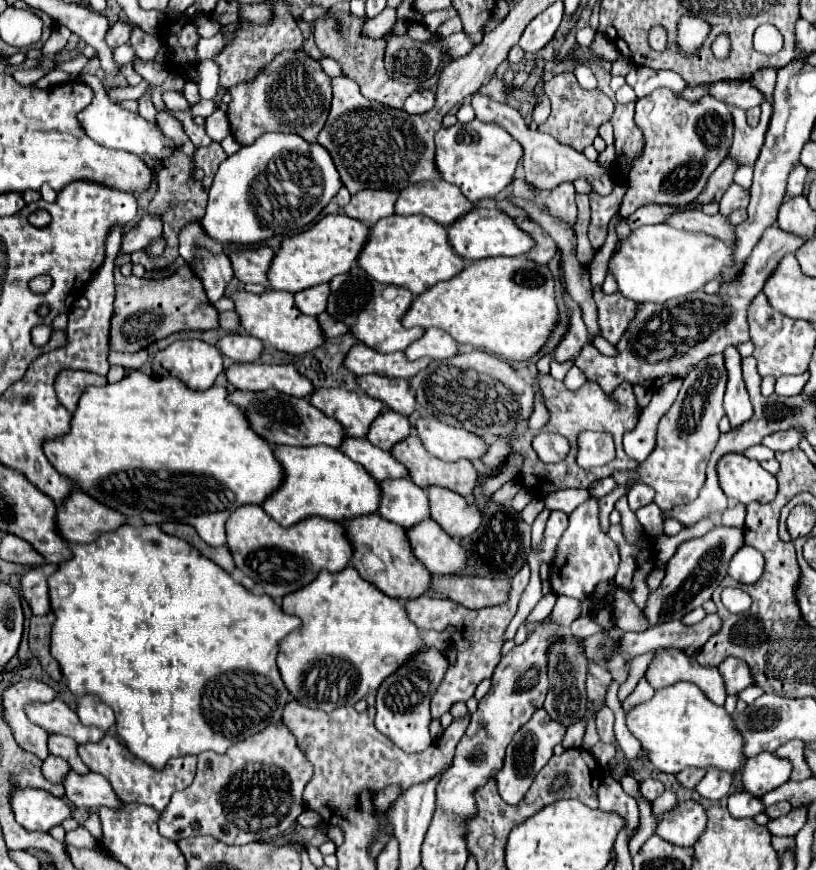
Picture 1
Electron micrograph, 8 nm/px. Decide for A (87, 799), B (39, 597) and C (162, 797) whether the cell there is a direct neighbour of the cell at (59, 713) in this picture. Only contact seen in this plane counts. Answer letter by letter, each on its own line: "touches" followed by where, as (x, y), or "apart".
A: apart
B: apart
C: touches (92, 742)

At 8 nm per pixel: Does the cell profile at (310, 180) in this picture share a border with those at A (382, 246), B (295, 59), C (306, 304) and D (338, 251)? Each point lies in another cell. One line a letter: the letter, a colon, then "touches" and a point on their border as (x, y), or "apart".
A: apart
B: touches (280, 132)
C: apart
D: touches (299, 231)

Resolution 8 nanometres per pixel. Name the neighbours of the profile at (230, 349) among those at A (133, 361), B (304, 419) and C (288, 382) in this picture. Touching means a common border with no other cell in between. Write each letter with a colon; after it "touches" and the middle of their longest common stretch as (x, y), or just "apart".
A: apart
B: apart
C: touches (245, 363)

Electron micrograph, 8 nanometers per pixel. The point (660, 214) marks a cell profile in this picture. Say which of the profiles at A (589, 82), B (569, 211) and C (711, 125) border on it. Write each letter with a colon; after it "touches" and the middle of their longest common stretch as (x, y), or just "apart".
A: apart
B: apart
C: touches (660, 203)

